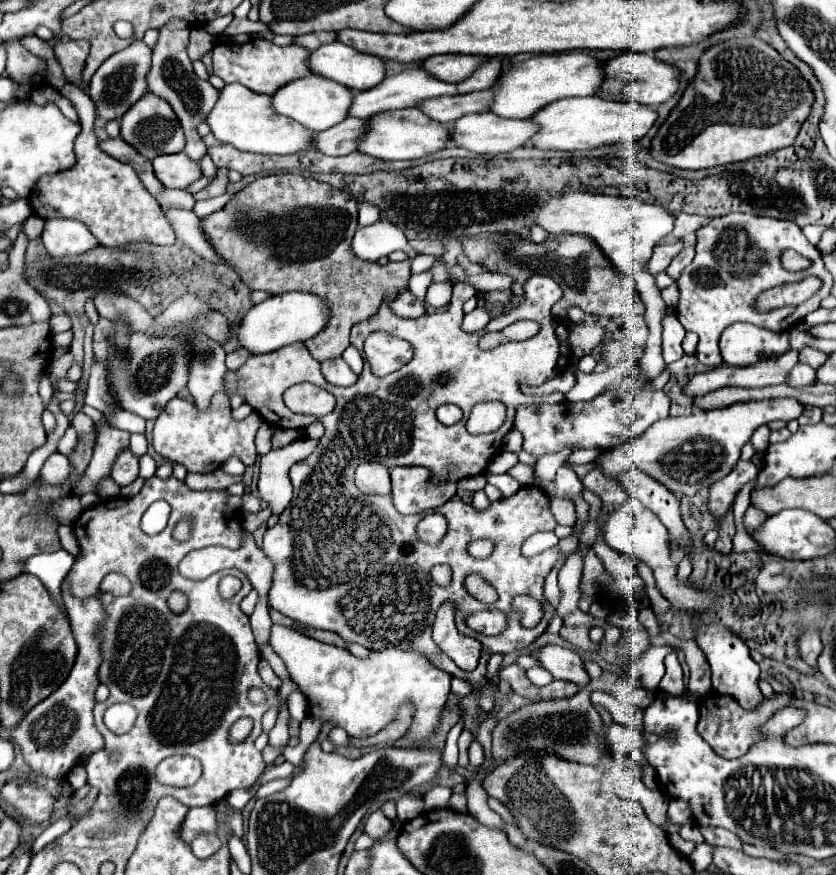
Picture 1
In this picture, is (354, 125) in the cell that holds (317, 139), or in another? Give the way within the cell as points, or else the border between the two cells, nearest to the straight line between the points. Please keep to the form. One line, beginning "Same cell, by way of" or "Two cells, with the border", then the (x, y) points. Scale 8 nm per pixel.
Same cell, by way of (335, 131)

